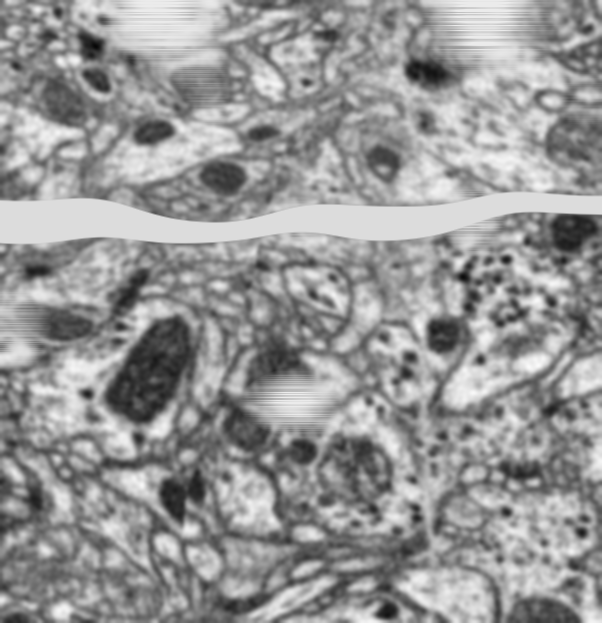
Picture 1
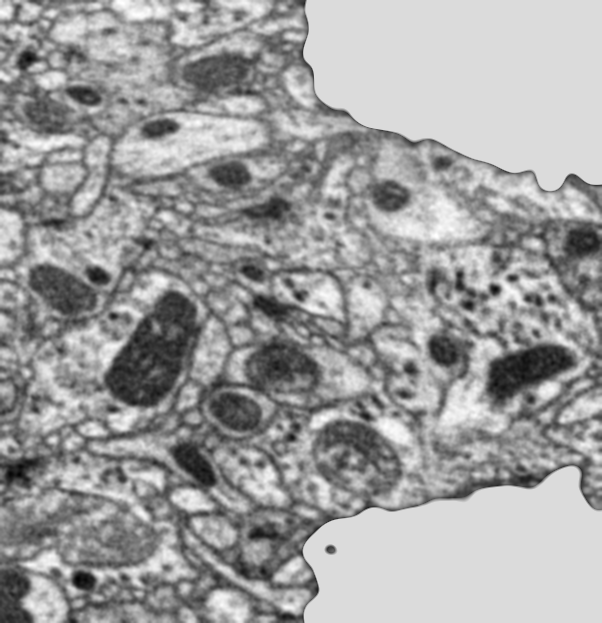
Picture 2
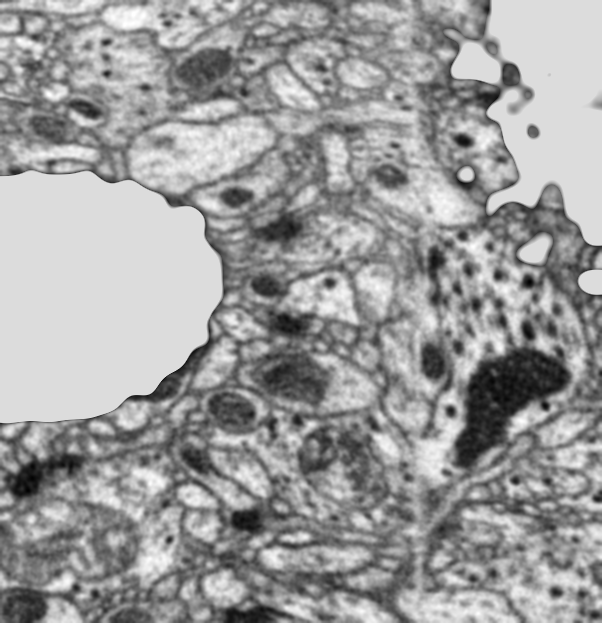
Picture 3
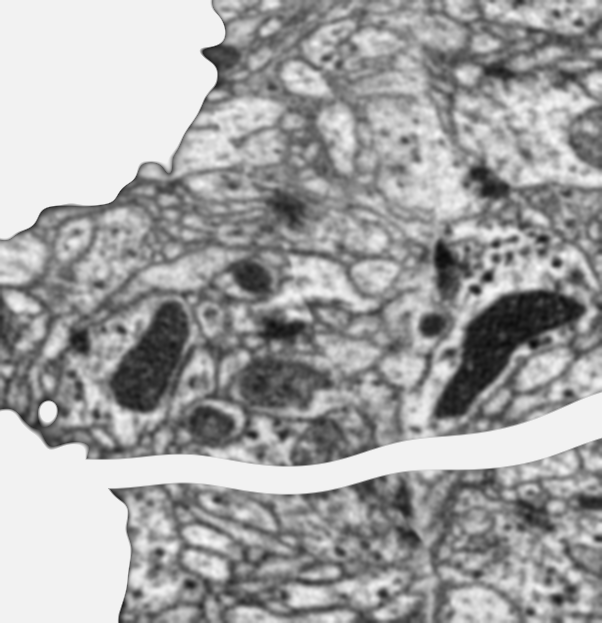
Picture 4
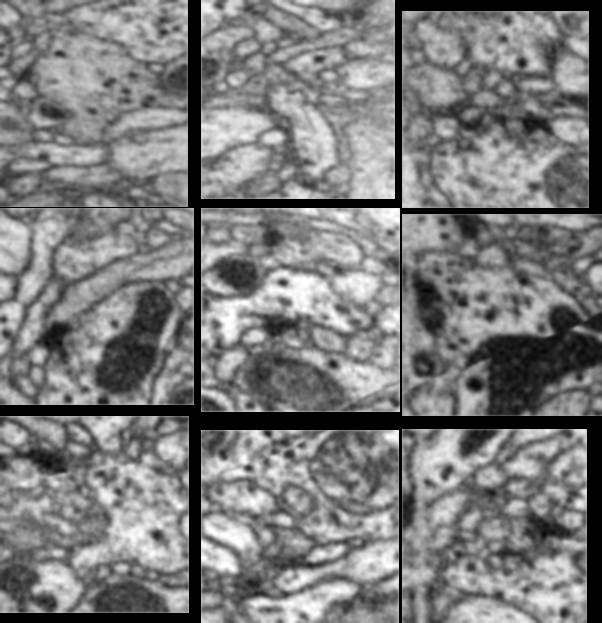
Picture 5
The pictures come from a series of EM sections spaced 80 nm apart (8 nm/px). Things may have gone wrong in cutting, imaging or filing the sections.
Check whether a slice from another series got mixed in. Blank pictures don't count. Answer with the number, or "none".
none

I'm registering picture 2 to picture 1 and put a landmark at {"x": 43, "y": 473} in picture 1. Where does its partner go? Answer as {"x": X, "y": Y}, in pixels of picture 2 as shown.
{"x": 41, "y": 449}

